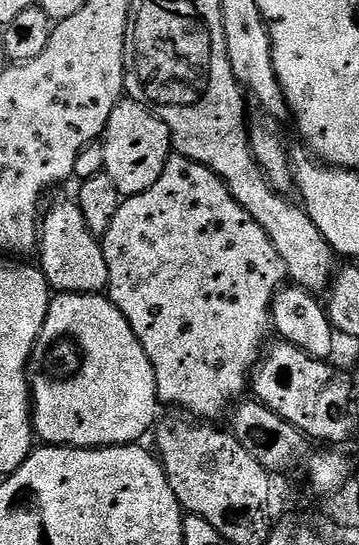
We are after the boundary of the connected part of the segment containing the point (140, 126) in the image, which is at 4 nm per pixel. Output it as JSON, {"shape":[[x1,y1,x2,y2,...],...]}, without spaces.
{"shape":[[123,99,112,111,108,127,104,134,106,167,104,172,116,183,119,193,126,197,135,197,137,193,148,191,160,171,164,171,166,161,172,156,170,132,162,120,150,109,140,103]]}

